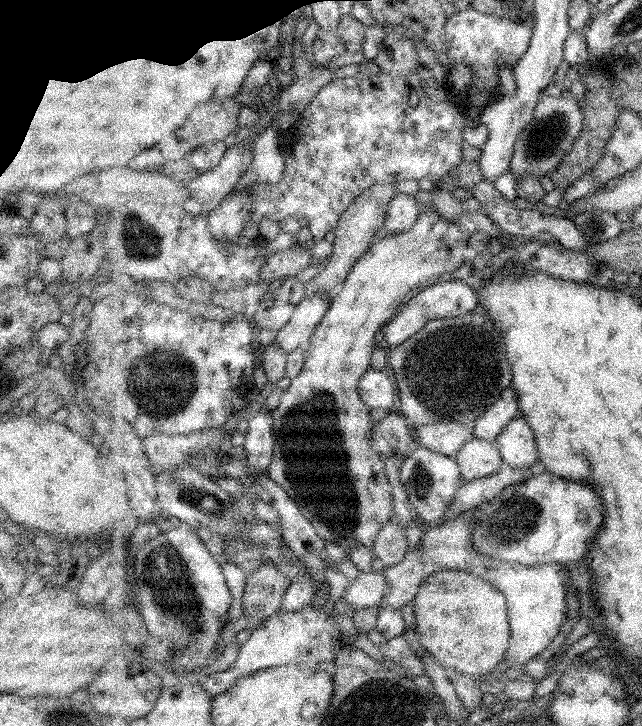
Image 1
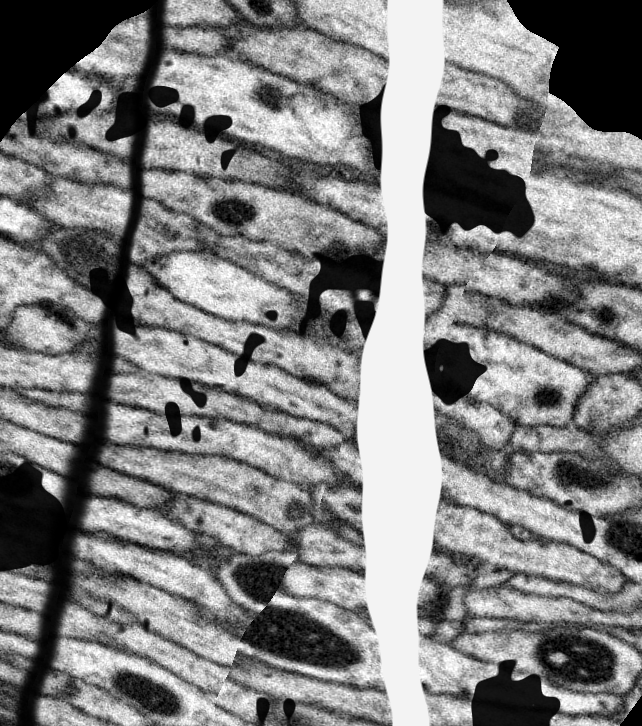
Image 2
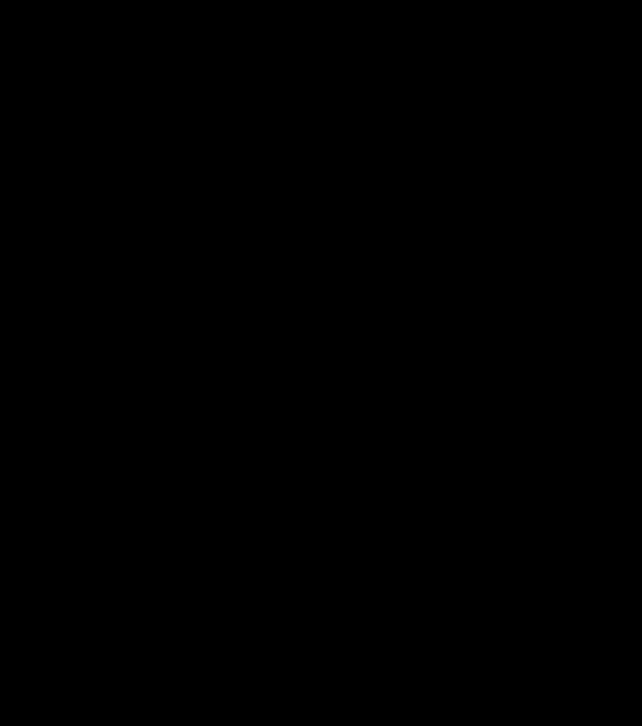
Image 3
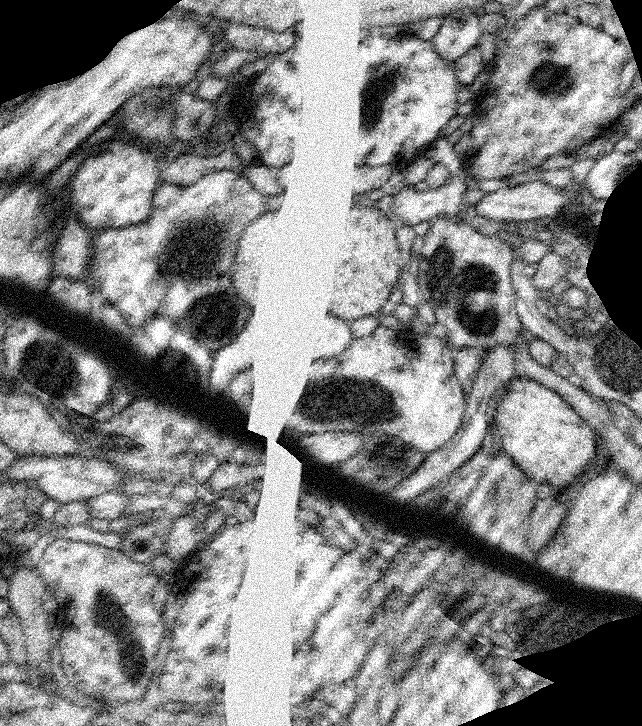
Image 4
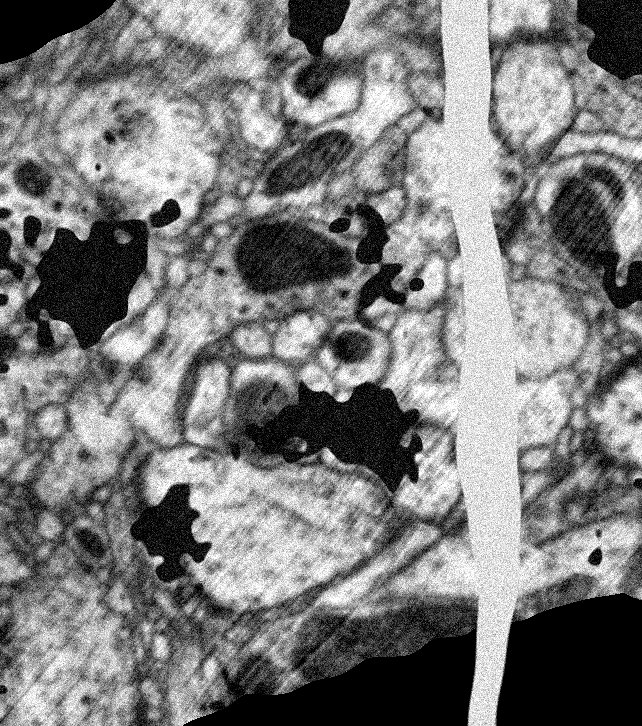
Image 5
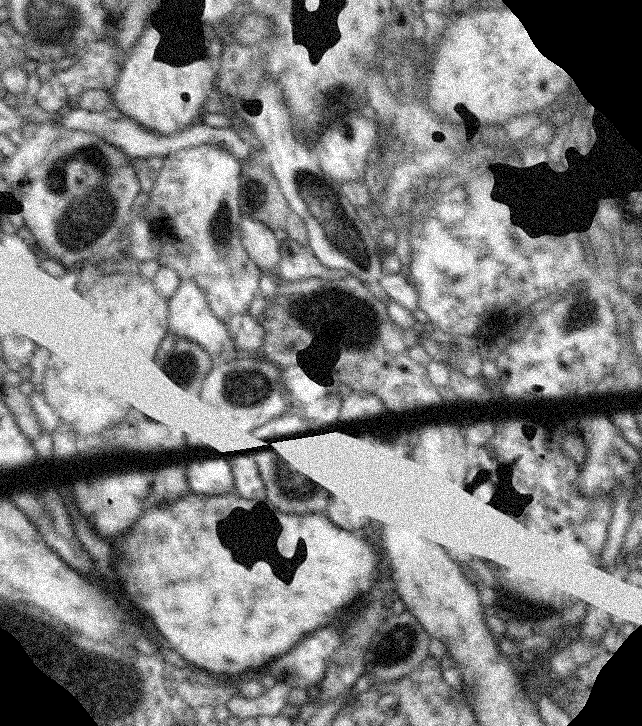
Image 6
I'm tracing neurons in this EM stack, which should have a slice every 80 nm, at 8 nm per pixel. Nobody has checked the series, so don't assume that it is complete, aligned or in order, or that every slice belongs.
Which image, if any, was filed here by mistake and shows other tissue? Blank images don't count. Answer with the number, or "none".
2

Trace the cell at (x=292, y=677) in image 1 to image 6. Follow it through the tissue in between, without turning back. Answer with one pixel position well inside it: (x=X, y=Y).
(x=163, y=81)

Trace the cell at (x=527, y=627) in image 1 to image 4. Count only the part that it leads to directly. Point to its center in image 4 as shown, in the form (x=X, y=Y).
(x=177, y=255)

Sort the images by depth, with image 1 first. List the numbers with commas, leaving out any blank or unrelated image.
1, 5, 6, 4

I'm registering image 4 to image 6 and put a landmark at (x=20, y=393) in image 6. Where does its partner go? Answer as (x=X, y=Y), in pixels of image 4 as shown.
(x=383, y=188)

